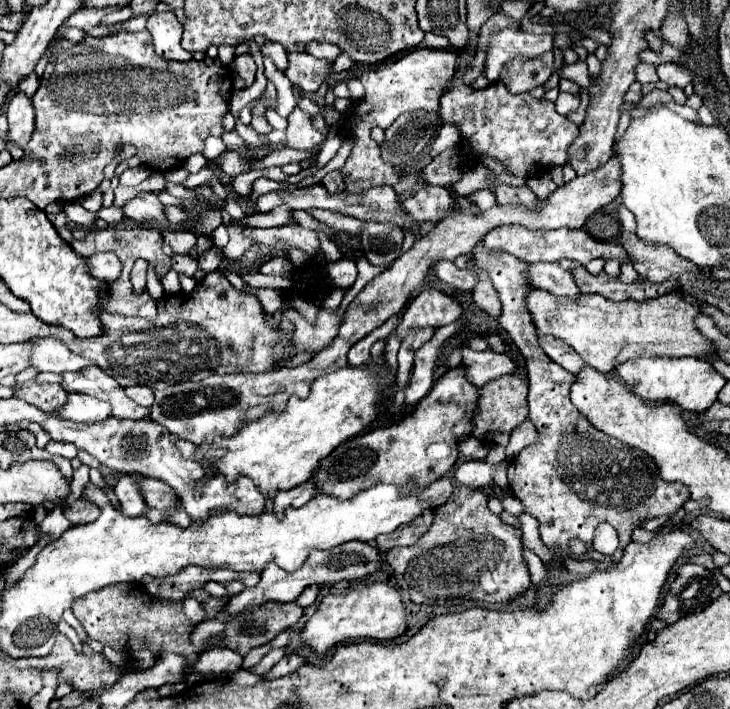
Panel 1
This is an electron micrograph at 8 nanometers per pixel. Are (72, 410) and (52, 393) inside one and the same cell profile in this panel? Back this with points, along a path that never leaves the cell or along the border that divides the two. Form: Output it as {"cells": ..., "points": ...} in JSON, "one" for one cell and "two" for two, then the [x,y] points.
{"cells":"two","points":[[46,413],[58,411],[59,408],[62,408],[66,404],[68,393]]}

